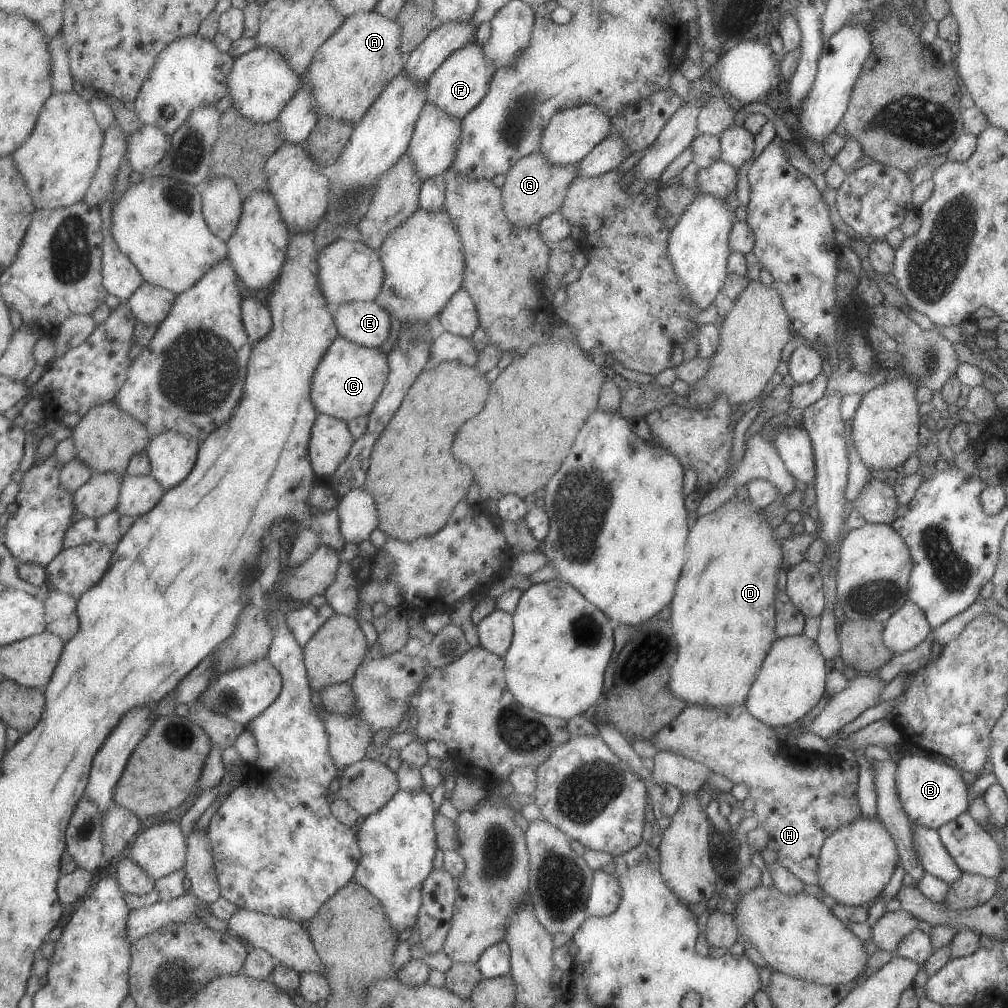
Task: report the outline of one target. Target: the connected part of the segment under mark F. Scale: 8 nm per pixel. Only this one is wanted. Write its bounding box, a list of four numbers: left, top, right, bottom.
[428,43,498,118]

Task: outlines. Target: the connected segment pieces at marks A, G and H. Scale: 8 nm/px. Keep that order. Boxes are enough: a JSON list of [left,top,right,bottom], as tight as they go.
[[308,9,411,124],[503,152,579,227],[649,704,861,885]]

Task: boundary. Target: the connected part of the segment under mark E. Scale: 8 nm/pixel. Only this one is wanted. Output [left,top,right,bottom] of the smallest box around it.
[334,301,392,348]

